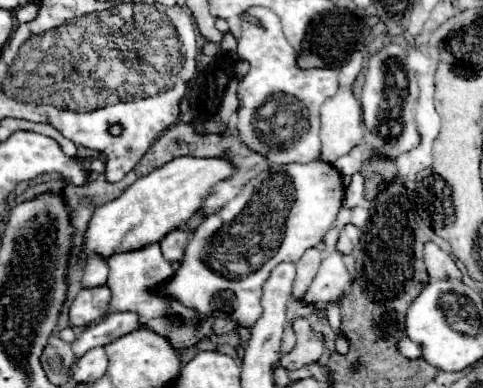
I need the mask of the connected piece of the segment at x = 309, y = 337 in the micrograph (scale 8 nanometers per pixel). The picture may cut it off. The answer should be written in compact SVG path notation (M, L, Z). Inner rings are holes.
M298 318L294 322L296 330L296 348L280 358L280 364L286 370L298 370L302 366L308 366L312 362L318 362L318 358L324 352L324 336L316 332L306 318Z

